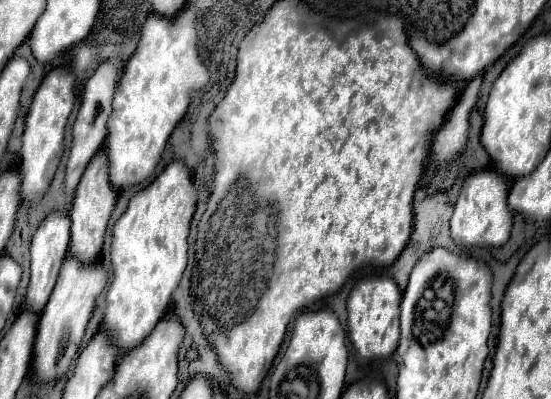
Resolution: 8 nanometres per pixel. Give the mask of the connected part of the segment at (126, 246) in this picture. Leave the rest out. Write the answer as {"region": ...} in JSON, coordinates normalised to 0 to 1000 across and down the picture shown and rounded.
{"region":[[[312,404],[265,474],[236,499],[232,524],[211,554],[203,579],[203,709],[192,734],[192,774],[185,794],[185,825],[203,835],[203,860],[218,885],[232,885],[250,870],[279,825],[279,815],[298,794],[301,769],[316,724],[323,719],[341,654],[341,579],[356,524],[356,474],[348,439],[334,404]]]}

